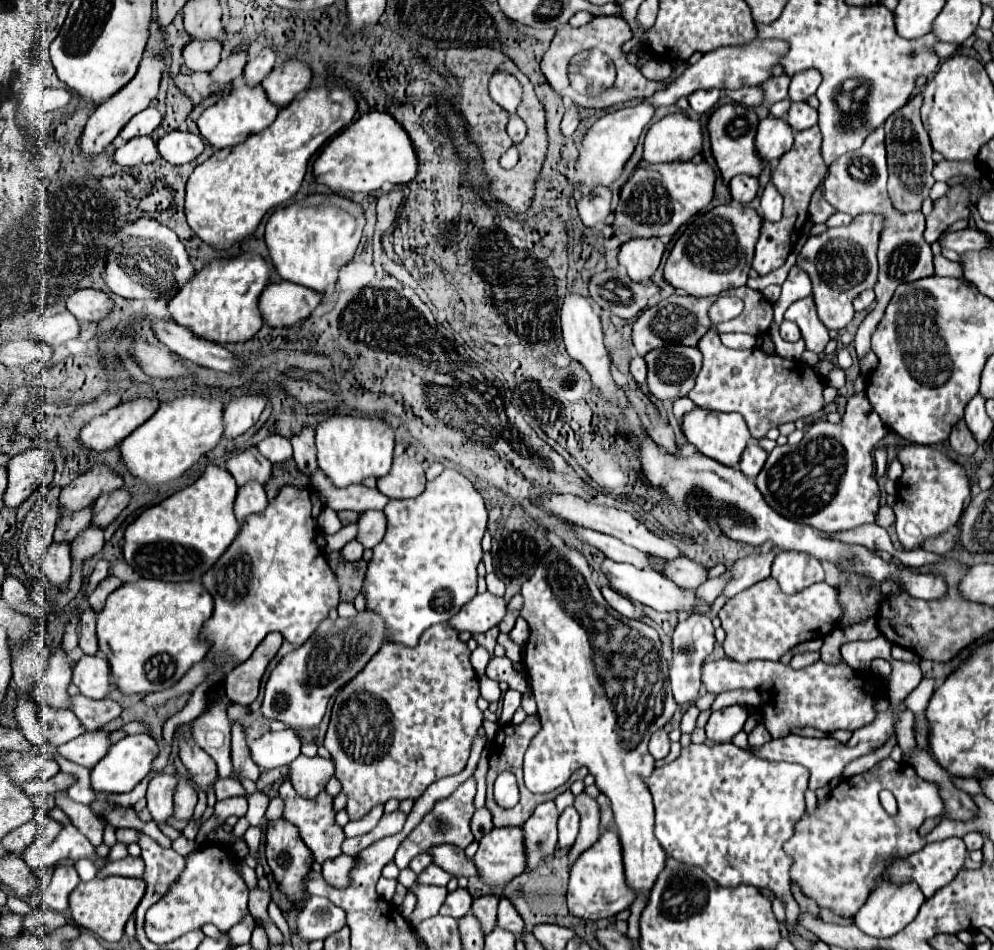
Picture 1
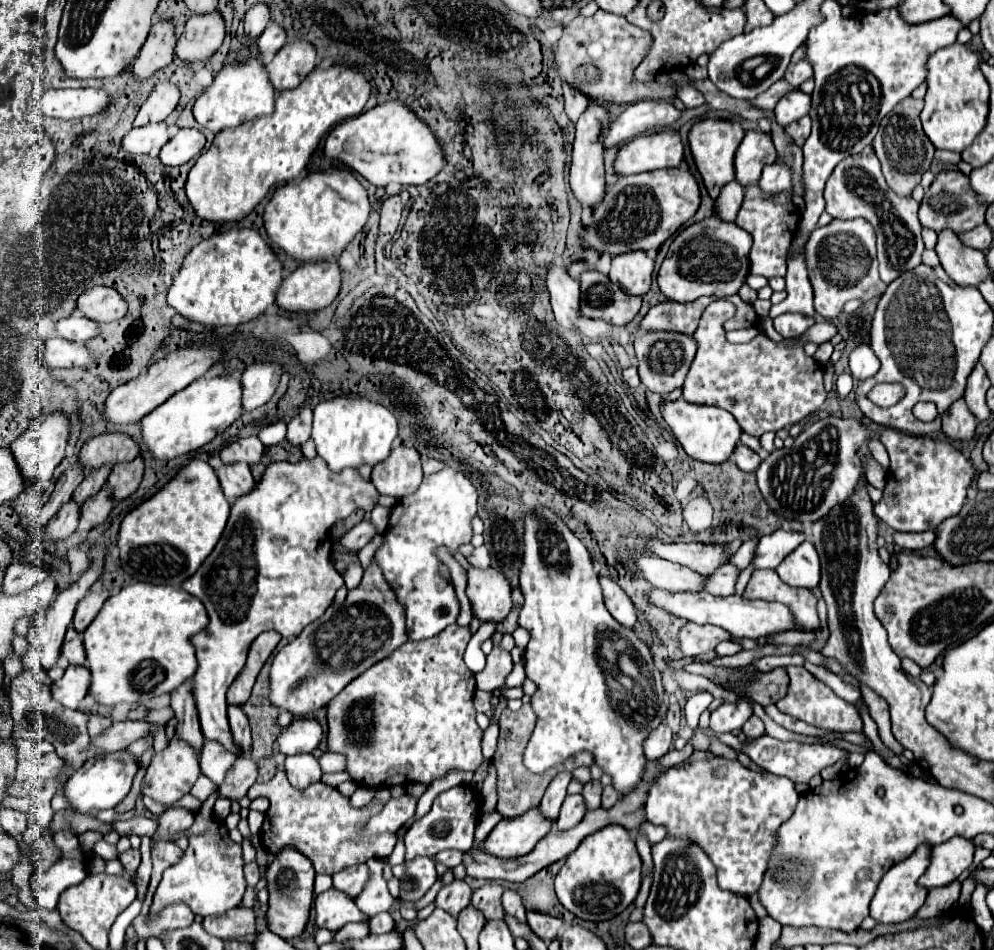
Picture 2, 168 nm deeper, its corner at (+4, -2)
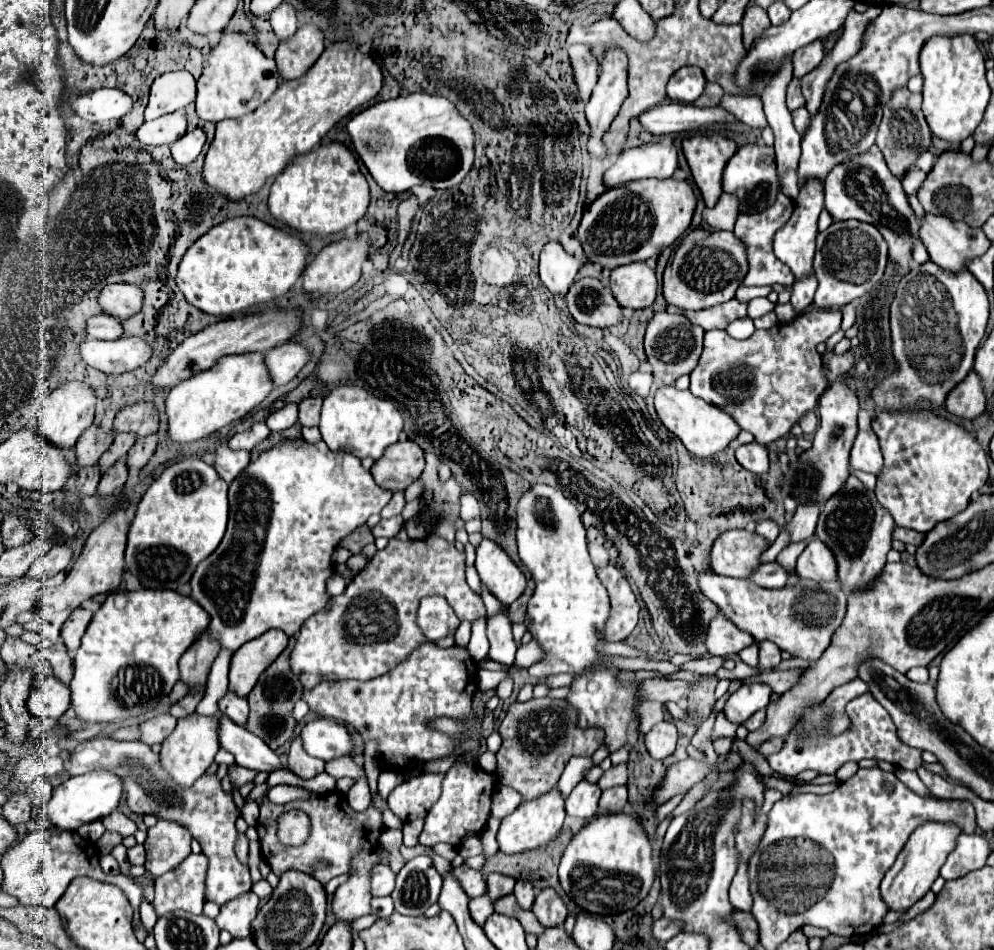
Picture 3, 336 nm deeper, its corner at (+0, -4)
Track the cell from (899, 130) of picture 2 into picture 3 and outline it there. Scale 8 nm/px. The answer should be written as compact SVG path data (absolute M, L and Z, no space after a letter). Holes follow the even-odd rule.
M903 88L903 90L895 90L891 102L887 102L887 106L883 108L883 120L879 124L875 144L883 152L885 162L895 176L903 176L905 170L915 164L917 156L931 146L931 130L925 122L921 102L923 102L921 94L913 94L907 88Z

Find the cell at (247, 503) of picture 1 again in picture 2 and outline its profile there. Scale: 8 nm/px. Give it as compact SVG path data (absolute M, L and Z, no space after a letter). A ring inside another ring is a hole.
M243 462L223 464L219 470L219 480L221 480L221 488L223 488L229 504L233 504L239 496L243 496L255 488L255 480L251 476L251 470Z

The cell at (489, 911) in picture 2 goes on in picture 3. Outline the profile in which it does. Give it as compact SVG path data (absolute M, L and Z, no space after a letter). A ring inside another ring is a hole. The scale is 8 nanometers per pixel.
M491 872L487 876L487 896L491 900L497 900L501 896L511 894L513 886L515 886L515 878L511 878L511 876L505 876L505 874L499 874L499 872Z

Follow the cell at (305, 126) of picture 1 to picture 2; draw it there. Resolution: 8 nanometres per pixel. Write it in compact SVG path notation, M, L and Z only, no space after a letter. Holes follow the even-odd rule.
M331 66L327 70L315 68L297 88L285 90L279 94L279 100L275 102L275 112L271 116L251 120L247 124L241 124L235 130L219 132L211 148L205 154L201 154L195 166L191 168L185 184L185 192L195 214L201 220L217 222L217 224L241 222L259 206L259 202L271 190L295 180L303 172L317 144L325 134L329 134L329 130L333 130L339 122L361 114L365 102L369 100L369 92L371 92L371 84L365 80L363 74L357 74L341 66Z

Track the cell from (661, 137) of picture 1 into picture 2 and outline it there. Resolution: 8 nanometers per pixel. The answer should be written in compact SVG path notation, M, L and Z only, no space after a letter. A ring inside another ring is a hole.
M655 132L641 134L635 140L621 146L615 170L617 174L639 174L659 168L675 168L683 160L683 142L679 132Z

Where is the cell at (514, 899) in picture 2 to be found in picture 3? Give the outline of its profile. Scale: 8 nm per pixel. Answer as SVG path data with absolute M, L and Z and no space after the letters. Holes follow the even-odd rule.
M517 880L515 884L515 890L513 890L517 902L523 906L523 908L531 908L533 906L533 900L535 900L535 888L529 880Z

